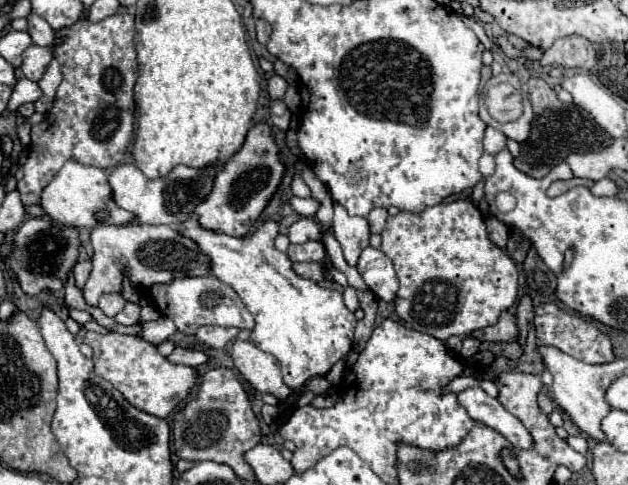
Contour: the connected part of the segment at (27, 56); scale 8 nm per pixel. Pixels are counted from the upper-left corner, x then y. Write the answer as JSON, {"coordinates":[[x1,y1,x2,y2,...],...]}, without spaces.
{"coordinates":[[57,34,57,40,53,46,37,46,31,44,25,52,23,52,23,64,21,64,21,72,25,78,29,78,31,82,39,82,41,76,45,74,51,58,53,58,53,50,61,44,61,36]]}

